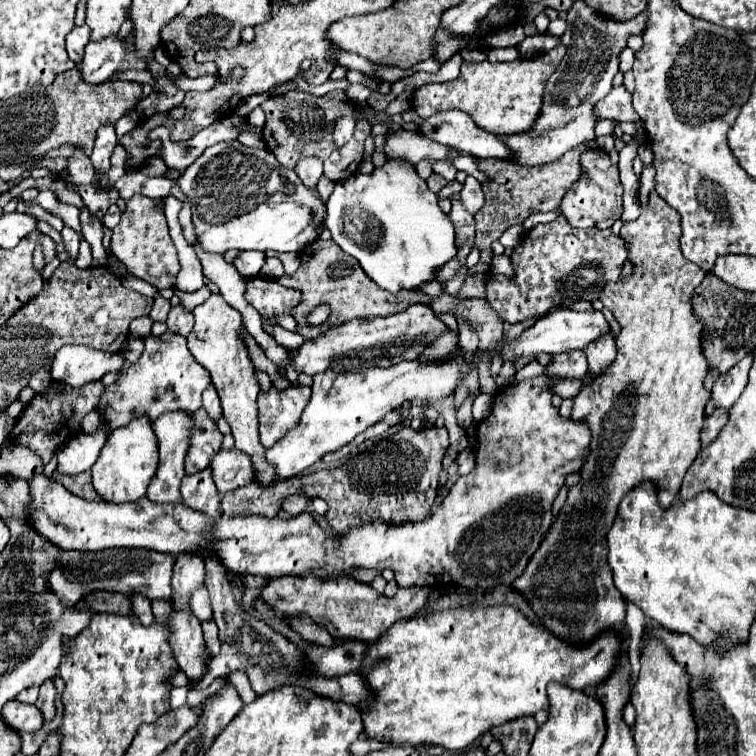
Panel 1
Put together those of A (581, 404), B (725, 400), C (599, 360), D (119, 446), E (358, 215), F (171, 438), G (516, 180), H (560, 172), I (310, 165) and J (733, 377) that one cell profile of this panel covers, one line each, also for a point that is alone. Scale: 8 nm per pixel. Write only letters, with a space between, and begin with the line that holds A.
A
B J
C
D
E
F
G H
I

